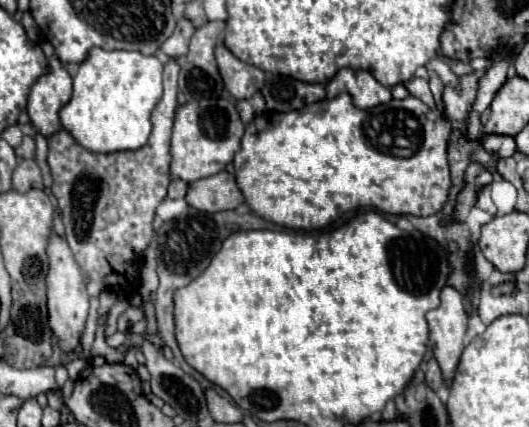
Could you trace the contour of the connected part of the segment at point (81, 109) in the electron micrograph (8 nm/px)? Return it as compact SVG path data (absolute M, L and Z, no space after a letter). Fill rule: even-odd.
M92 48L74 76L72 98L60 110L62 126L90 152L136 150L148 142L150 112L162 96L162 62L136 50Z

